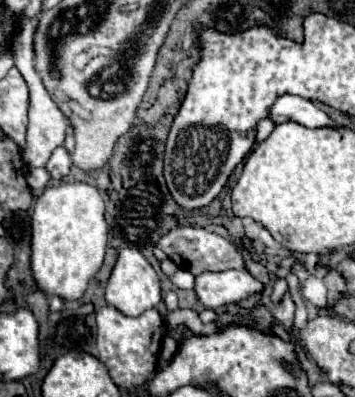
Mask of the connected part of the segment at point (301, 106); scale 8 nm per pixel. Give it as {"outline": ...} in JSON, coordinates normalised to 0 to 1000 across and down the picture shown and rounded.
{"outline":[[[800,237],[789,242],[772,267],[761,272],[755,297],[772,312],[794,312],[794,307],[839,307],[862,322],[901,322],[901,317],[952,317],[918,282],[907,282],[901,272],[890,272],[873,252],[845,247],[845,242],[817,242]]]}

